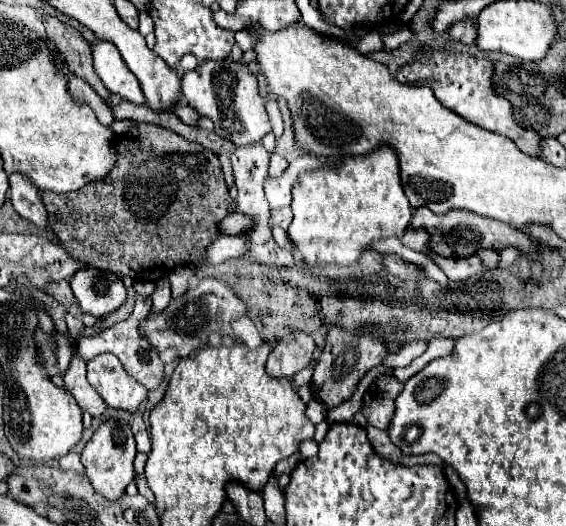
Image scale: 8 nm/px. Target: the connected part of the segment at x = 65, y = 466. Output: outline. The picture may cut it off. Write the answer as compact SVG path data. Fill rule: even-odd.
M71 451L71 455L65 455L61 461L59 461L59 465L61 465L61 469L63 471L77 471L79 475L83 473L83 465L81 465L81 461L79 461L79 455L75 453L75 451Z

